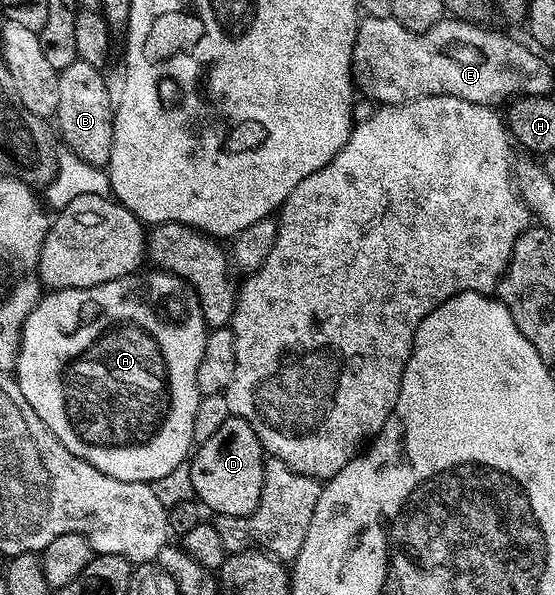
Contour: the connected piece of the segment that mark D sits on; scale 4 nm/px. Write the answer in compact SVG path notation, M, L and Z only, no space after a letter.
M229 416L211 435L211 439L200 442L188 458L194 498L211 514L226 517L250 517L259 507L265 474L265 448L259 443L259 435L251 431L251 423L242 417Z

